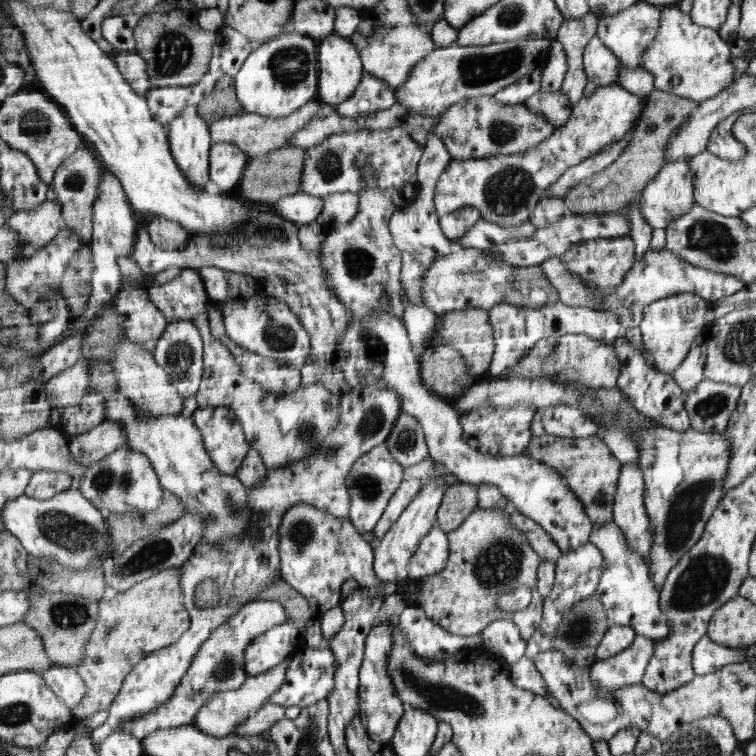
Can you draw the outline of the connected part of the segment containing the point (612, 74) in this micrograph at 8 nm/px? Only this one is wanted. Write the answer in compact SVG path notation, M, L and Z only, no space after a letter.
M596 34L591 38L583 54L584 70L587 80L599 86L608 86L619 82L619 57L611 47L607 47Z

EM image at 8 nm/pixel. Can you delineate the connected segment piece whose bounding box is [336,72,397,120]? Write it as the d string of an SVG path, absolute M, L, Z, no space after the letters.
M364 72L354 94L336 108L340 116L348 120L372 117L376 112L391 109L397 101L395 91L382 79Z

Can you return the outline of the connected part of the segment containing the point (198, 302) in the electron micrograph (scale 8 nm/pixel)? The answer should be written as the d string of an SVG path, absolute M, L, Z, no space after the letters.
M182 269L181 273L174 279L167 281L164 285L151 285L146 288L150 299L159 310L164 312L169 322L192 321L202 313L206 313L206 308L210 306L207 292L205 291L203 280L194 269Z

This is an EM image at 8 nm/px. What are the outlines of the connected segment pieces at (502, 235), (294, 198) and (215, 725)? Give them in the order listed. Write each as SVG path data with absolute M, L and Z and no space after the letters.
M481 217L467 234L459 240L452 240L454 249L486 249L494 245L504 244L511 238L528 238L536 232L537 227L528 222L520 226L498 226Z
M304 191L282 197L274 203L276 214L300 226L314 222L323 207L323 200Z
M294 656L283 658L280 664L265 670L263 673L248 676L246 682L239 689L216 693L199 710L194 725L204 733L215 737L225 737L232 733L239 723L246 721L262 705L267 704L272 694L283 685L292 657Z

